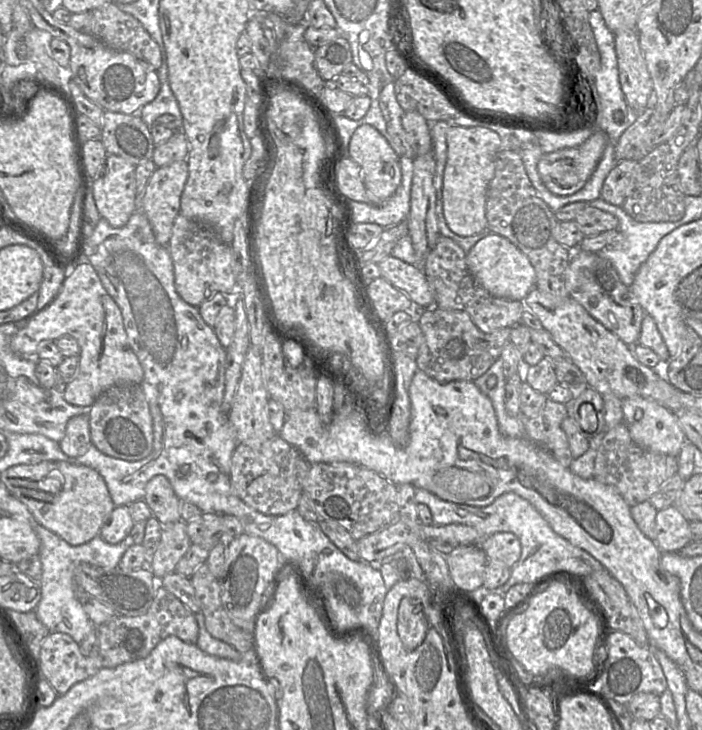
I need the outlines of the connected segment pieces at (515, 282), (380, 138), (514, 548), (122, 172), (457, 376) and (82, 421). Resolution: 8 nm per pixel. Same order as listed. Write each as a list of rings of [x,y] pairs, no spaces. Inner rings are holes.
[[[489,233],[480,239],[466,256],[468,268],[476,281],[496,297],[523,300],[535,288],[535,271],[529,259],[507,238]]]
[[[369,124],[361,125],[350,139],[347,156],[361,167],[364,185],[369,191],[370,203],[375,206],[381,206],[387,202],[393,196],[402,180],[399,156],[390,146],[387,139],[373,126]]]
[[[511,532],[495,533],[483,539],[481,547],[489,560],[496,560],[512,568],[520,559],[521,542]]]
[[[108,154],[104,171],[93,182],[97,210],[113,227],[124,226],[137,210],[135,168],[124,158]]]
[[[427,307],[417,312],[416,321],[423,333],[423,342],[416,357],[419,370],[441,382],[454,380],[475,380],[483,375],[500,357],[504,346],[509,343],[512,327],[505,327],[494,332],[483,332],[473,322],[470,314],[461,310],[446,310],[440,307]]]
[[[89,414],[72,417],[67,425],[63,438],[59,441],[60,448],[68,457],[82,455],[91,443]]]

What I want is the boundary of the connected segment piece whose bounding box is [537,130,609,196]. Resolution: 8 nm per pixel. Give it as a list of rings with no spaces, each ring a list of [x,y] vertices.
[[[596,130],[578,147],[565,148],[549,154],[543,154],[538,162],[537,171],[548,191],[558,196],[567,196],[581,190],[596,169],[608,142],[607,133]]]

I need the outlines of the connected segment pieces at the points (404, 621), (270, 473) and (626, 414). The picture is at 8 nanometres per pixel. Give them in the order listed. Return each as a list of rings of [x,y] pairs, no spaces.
[[[403,598],[398,607],[397,632],[406,650],[412,651],[425,639],[427,621],[419,601]]]
[[[278,434],[263,442],[259,449],[238,443],[232,455],[230,472],[233,493],[263,514],[286,514],[297,508],[310,467],[305,457]]]
[[[641,396],[622,400],[622,409],[623,423],[627,425],[632,439],[639,447],[649,452],[678,456],[686,442],[686,436],[677,415],[672,410]]]

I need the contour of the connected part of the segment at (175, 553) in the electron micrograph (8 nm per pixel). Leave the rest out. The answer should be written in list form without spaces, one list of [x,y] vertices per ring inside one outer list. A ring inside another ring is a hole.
[[[180,520],[162,525],[161,539],[148,560],[148,567],[156,578],[175,572],[177,563],[190,545],[187,522]]]

